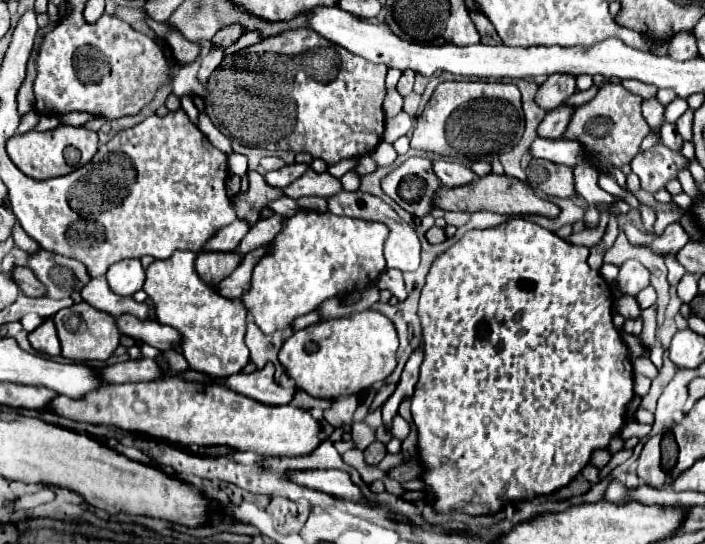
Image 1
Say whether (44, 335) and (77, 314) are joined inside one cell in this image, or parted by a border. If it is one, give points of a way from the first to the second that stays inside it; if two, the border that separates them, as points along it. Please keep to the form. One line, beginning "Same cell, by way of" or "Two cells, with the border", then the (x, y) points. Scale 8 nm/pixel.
Two cells, with the border (53, 318), (57, 329), (57, 334), (60, 340), (61, 355)

